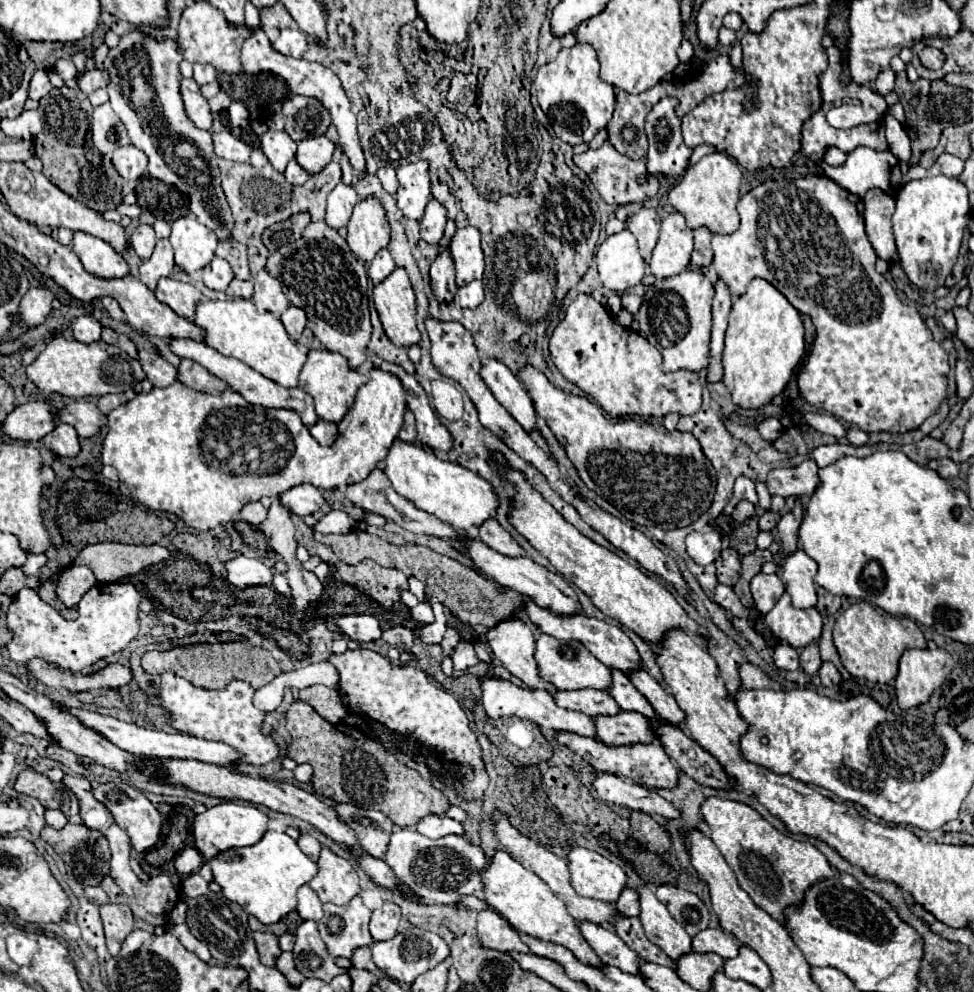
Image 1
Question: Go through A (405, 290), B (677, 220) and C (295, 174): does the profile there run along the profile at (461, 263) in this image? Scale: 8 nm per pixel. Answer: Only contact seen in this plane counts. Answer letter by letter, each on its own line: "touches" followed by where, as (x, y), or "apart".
A: apart
B: apart
C: apart

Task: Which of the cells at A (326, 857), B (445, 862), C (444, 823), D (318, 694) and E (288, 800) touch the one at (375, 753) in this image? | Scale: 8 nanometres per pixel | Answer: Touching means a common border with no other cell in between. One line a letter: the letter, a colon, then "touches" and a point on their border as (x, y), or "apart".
A: apart
B: touches (407, 826)
C: touches (425, 816)
D: touches (317, 713)
E: touches (322, 797)

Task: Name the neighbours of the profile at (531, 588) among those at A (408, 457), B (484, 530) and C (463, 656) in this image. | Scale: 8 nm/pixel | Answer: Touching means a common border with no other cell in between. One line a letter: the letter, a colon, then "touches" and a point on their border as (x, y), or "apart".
A: touches (466, 530)
B: touches (495, 549)
C: apart

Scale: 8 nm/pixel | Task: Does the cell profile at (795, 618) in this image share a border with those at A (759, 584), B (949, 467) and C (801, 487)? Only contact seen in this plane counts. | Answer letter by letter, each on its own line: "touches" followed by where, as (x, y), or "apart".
A: touches (774, 604)
B: apart
C: apart

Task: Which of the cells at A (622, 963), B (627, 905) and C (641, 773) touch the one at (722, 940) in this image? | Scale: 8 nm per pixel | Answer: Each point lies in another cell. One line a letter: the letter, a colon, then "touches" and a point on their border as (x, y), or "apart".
A: apart
B: apart
C: apart

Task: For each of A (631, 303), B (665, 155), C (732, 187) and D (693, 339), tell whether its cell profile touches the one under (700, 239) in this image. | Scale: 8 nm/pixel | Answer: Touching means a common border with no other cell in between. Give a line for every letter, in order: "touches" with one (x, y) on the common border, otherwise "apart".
A: apart
B: apart
C: touches (705, 228)
D: touches (696, 267)

